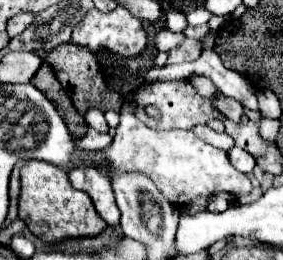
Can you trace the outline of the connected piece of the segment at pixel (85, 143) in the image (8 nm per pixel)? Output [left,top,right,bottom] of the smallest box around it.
[77,128,111,150]

